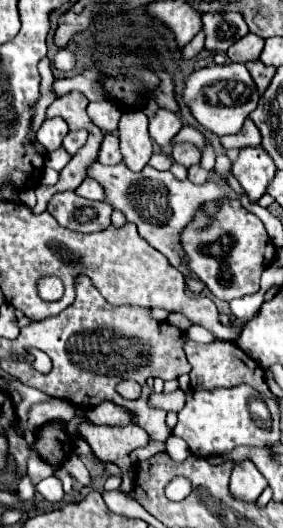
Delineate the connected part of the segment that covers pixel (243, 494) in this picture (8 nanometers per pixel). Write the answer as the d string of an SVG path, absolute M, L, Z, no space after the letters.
M241 461L233 467L231 493L235 497L245 501L255 501L265 487L267 487L267 481L251 461Z

